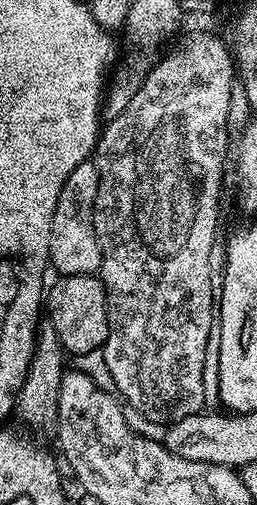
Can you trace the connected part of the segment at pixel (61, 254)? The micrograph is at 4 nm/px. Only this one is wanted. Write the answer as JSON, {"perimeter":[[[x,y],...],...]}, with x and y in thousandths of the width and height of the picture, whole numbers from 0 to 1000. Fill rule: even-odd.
{"perimeter":[[[350,315],[315,321],[315,329],[253,352],[253,368],[237,368],[237,392],[222,392],[222,416],[206,416],[191,509],[195,529],[210,537],[218,531],[230,547],[350,547],[385,537],[401,513],[362,448],[362,408],[377,400],[381,366],[377,329],[366,315]]]}

